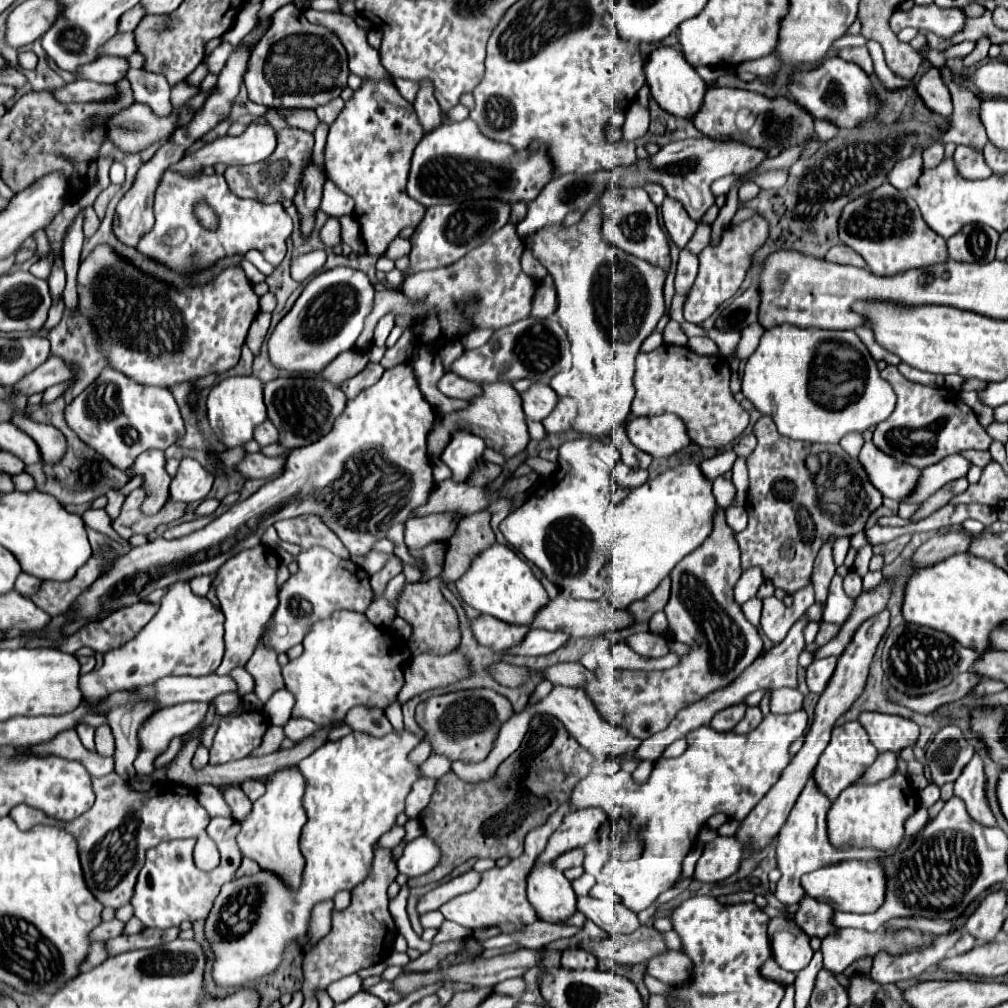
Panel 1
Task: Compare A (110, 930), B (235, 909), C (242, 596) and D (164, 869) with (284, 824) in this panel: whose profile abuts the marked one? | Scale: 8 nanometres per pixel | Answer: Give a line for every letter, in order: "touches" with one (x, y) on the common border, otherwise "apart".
A: apart
B: touches (299, 840)
C: apart
D: touches (238, 844)

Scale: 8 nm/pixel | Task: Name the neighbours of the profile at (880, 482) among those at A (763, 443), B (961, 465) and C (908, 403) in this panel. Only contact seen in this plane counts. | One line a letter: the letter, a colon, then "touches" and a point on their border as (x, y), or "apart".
A: touches (869, 479)
B: touches (917, 486)
C: touches (894, 456)

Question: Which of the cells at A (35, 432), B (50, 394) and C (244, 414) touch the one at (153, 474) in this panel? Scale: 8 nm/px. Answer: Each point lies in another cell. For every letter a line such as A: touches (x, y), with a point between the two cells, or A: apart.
A: apart
B: apart
C: apart

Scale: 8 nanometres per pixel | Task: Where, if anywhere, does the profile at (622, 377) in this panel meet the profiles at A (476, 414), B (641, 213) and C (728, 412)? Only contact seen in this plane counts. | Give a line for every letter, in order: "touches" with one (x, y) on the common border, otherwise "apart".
A: touches (522, 407)
B: touches (622, 249)
C: touches (632, 376)

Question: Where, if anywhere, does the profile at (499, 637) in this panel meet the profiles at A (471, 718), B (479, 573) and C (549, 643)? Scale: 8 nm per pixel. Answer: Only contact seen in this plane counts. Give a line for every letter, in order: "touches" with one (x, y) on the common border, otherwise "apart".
A: apart
B: touches (504, 621)
C: touches (517, 645)

